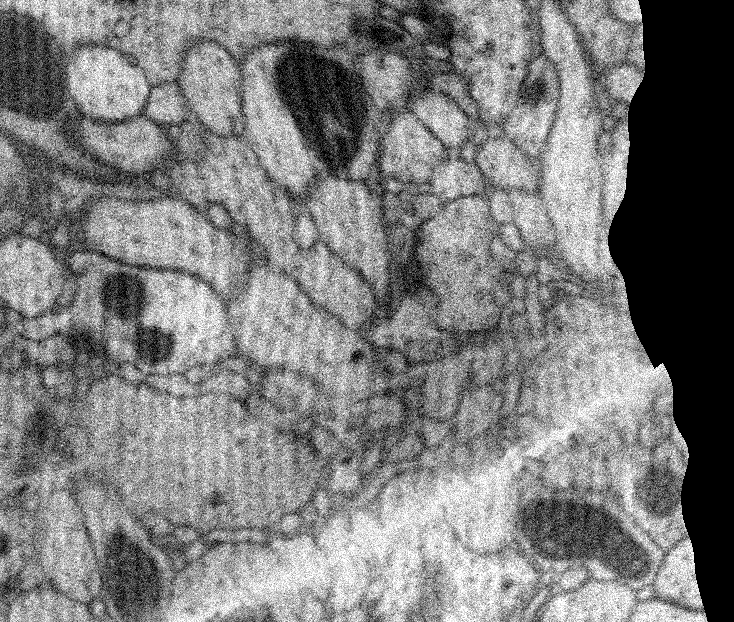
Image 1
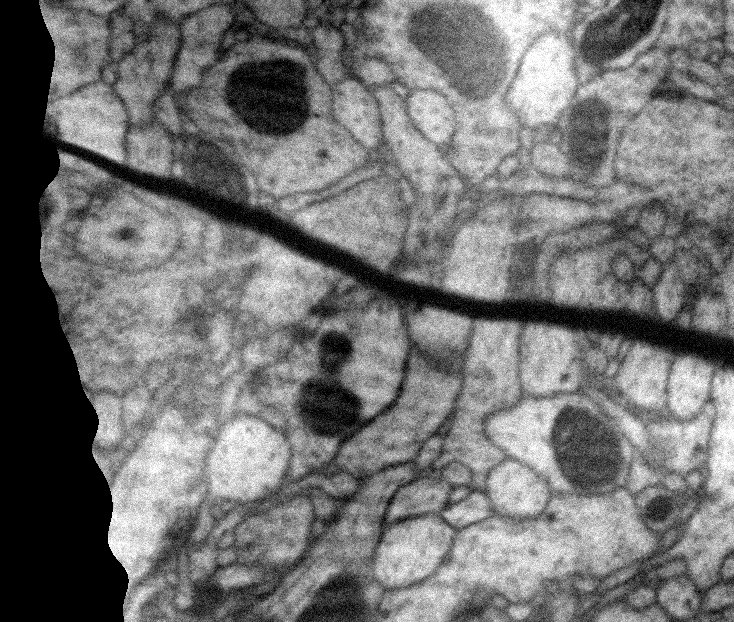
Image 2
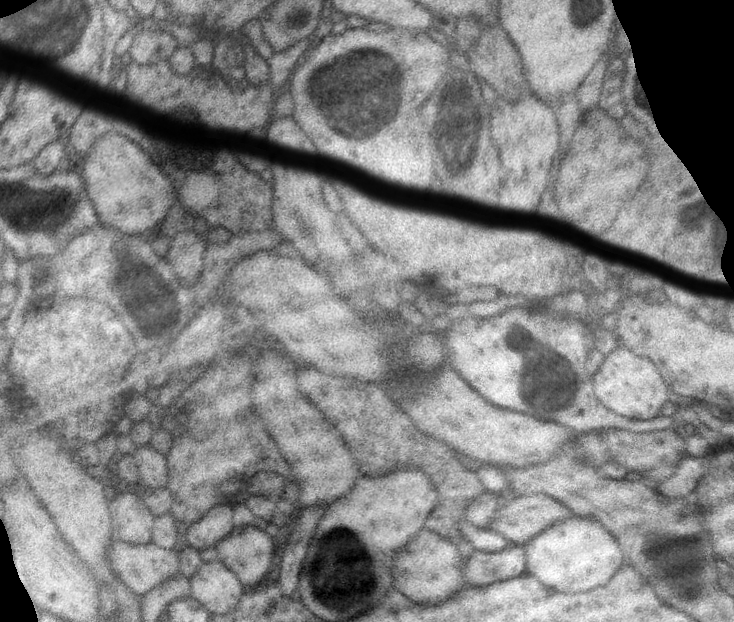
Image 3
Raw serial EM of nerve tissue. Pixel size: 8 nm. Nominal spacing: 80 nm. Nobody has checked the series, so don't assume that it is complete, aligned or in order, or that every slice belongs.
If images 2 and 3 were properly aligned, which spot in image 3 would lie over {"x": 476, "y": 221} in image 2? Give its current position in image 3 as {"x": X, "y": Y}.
{"x": 287, "y": 271}

